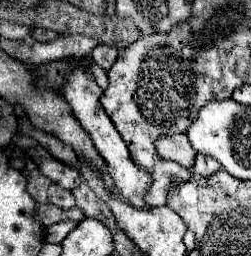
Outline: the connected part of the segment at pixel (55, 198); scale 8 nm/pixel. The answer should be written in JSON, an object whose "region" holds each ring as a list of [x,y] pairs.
{"region":[[[53,183],[47,193],[49,193],[49,203],[51,203],[51,205],[57,205],[57,207],[61,207],[61,209],[71,209],[71,207],[75,207],[75,199],[73,199],[71,191],[67,191],[67,189],[63,189],[63,187],[57,187],[57,185]]]}

